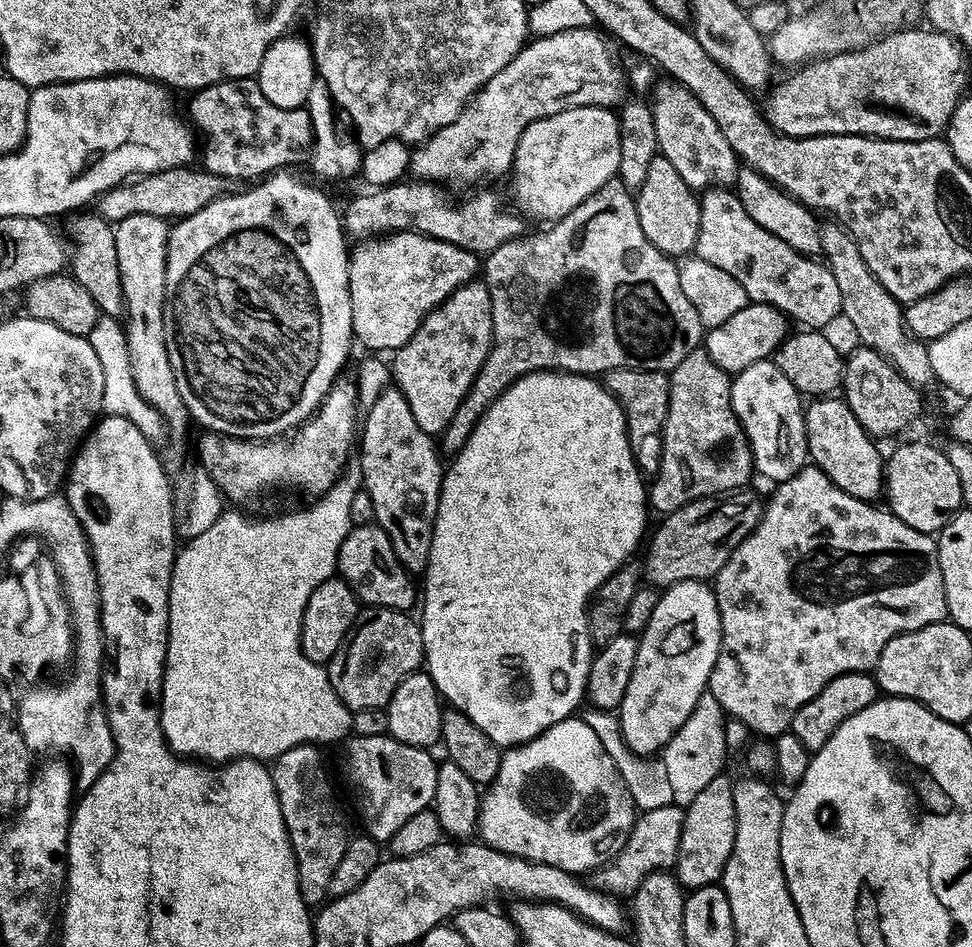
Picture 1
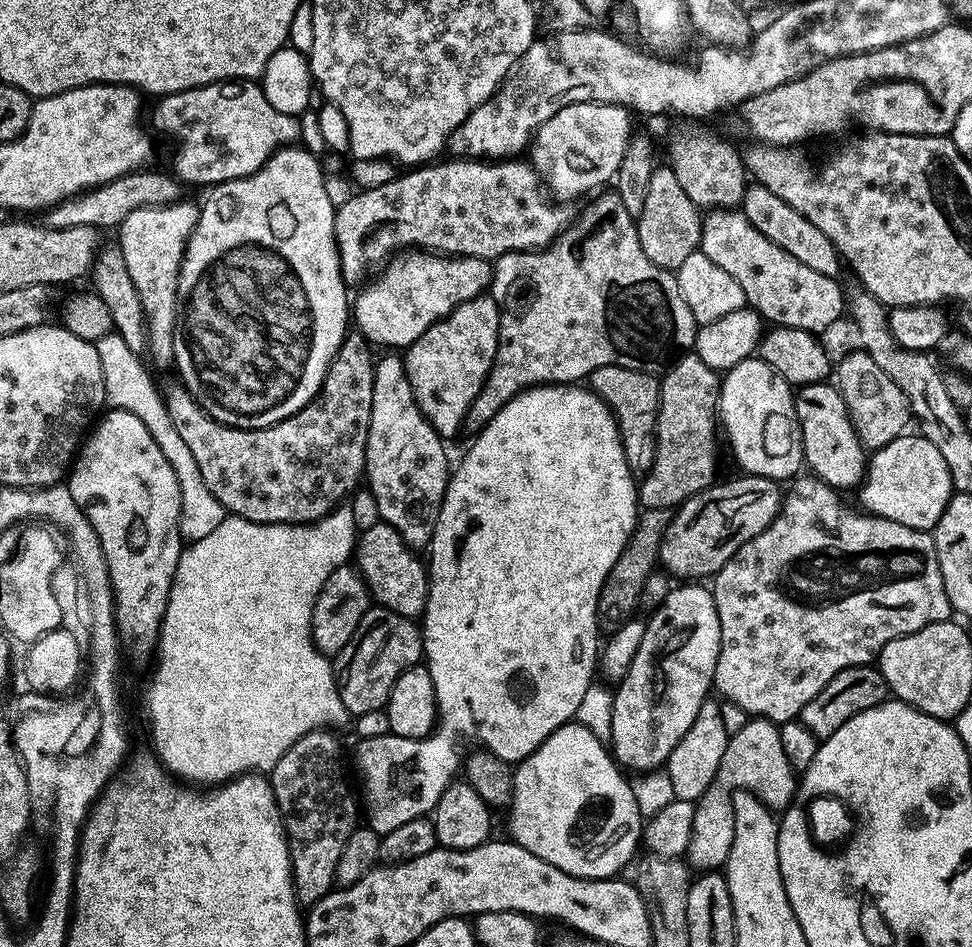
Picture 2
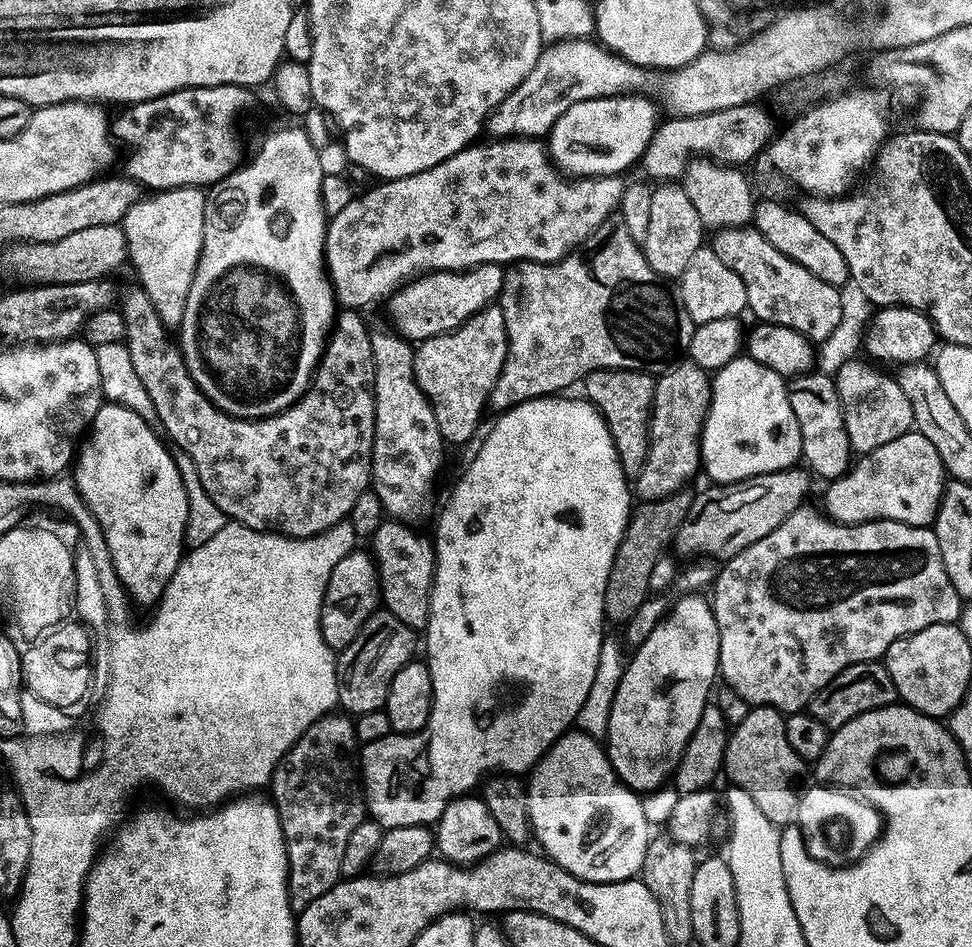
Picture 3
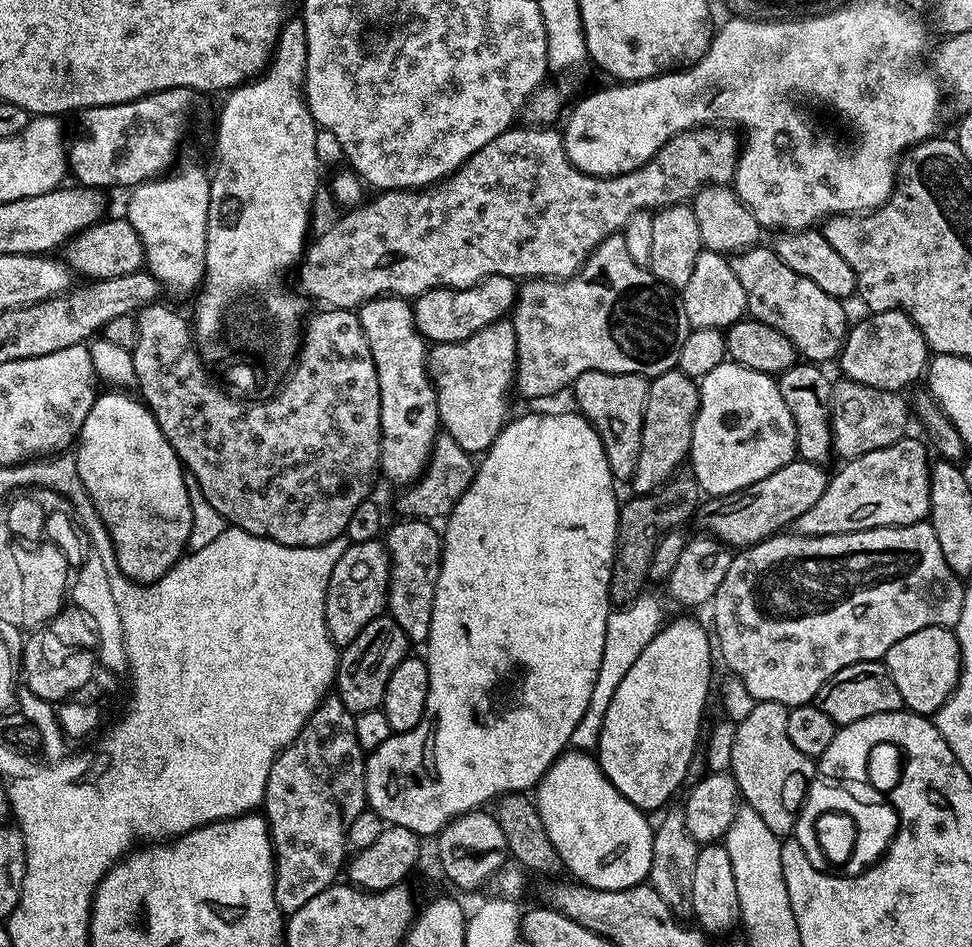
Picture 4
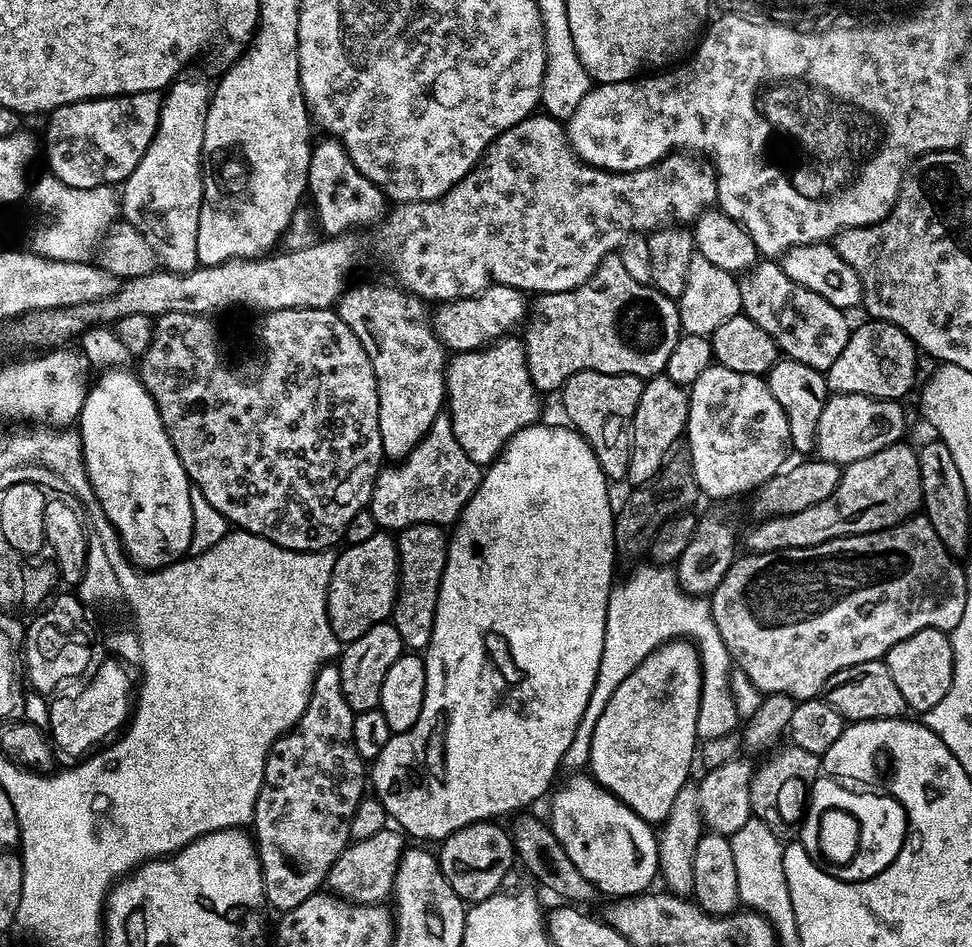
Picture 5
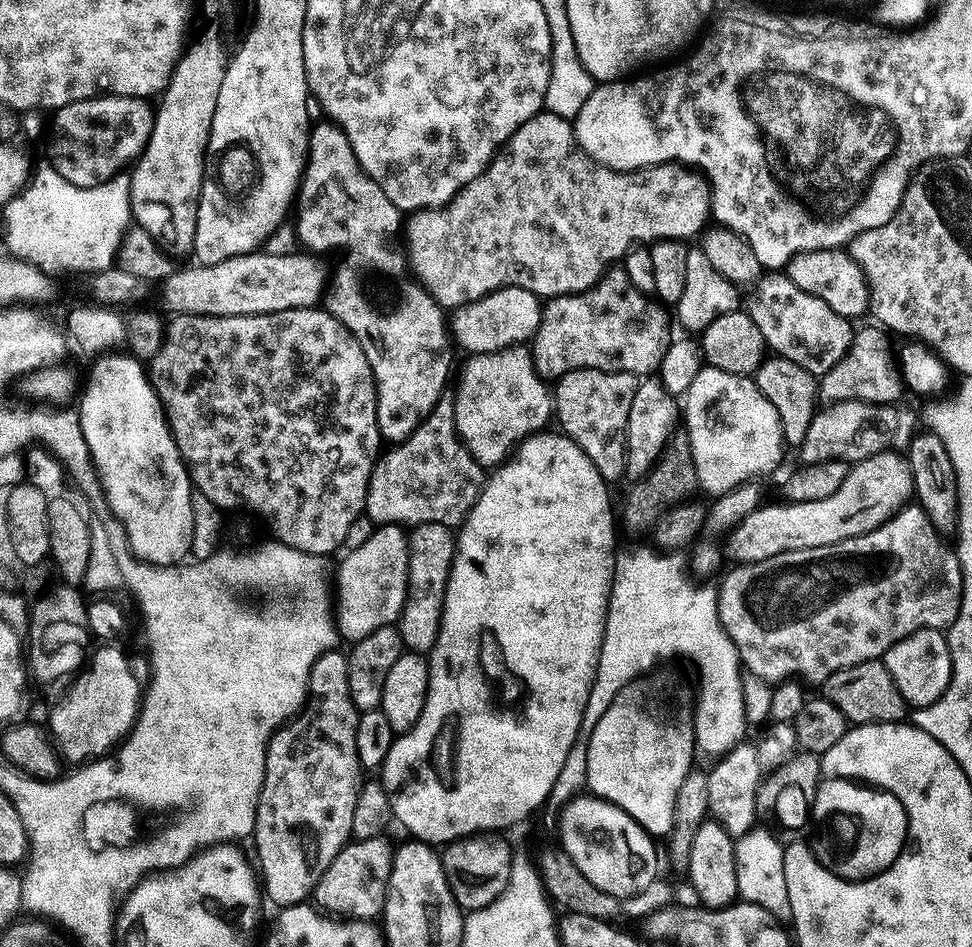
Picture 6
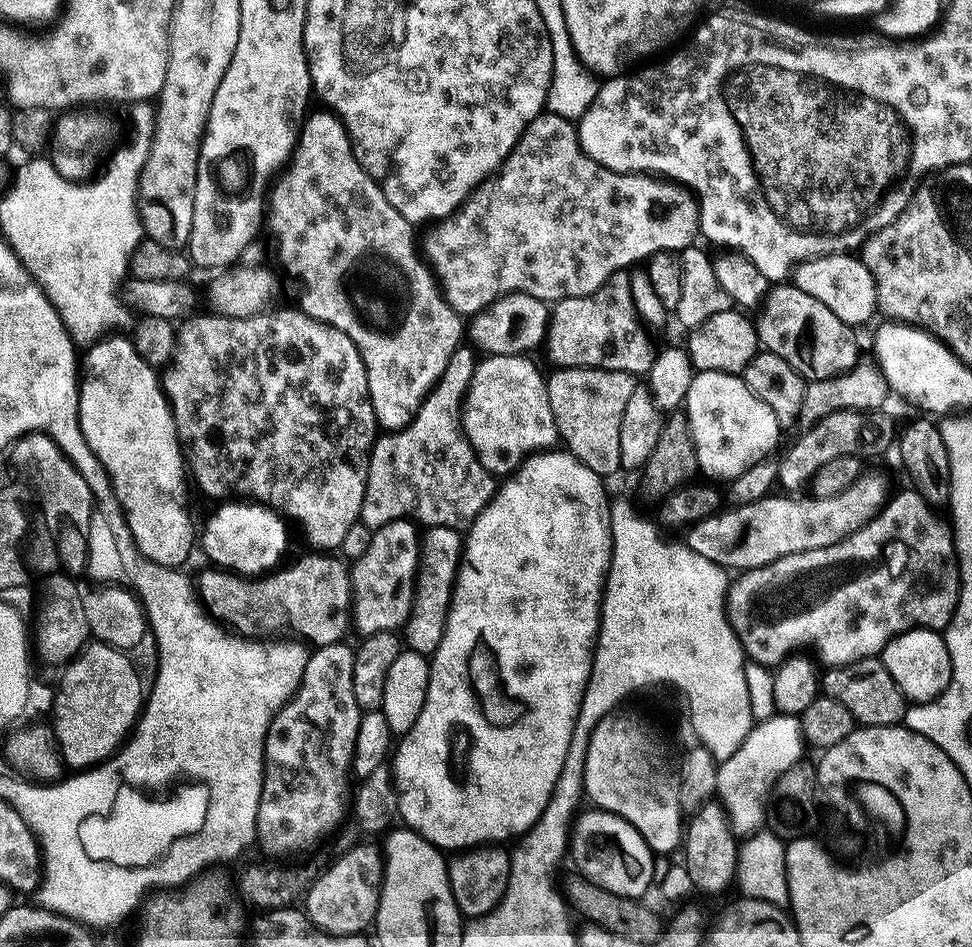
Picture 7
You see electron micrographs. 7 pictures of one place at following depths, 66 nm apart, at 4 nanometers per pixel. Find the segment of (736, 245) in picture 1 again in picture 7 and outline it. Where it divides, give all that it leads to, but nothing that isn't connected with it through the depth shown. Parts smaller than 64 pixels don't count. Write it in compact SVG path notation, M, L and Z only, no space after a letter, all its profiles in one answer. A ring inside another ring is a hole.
M788 284L776 286L765 296L758 315L760 315L760 320L755 321L755 327L759 343L767 351L778 354L778 358L782 358L782 362L786 362L805 381L833 380L836 376L841 376L844 372L856 367L858 363L856 336L852 333L855 331L846 326L842 318L838 318L838 314L834 314L827 306L822 306L818 298L810 298L810 294Z

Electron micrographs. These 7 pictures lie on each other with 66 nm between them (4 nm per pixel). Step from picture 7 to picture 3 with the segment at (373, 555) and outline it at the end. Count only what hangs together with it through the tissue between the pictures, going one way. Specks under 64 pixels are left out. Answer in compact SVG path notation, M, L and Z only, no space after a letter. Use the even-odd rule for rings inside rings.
M352 551L334 566L330 574L330 582L326 586L326 594L322 602L320 625L322 638L333 650L343 650L358 638L358 630L381 607L380 576L376 573L376 562L371 551Z

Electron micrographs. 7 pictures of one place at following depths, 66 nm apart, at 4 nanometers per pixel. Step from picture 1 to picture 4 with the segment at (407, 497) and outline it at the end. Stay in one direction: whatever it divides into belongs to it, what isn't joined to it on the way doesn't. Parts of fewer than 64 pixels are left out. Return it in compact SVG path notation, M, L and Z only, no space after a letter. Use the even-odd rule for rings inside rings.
M378 296L360 305L358 315L366 342L370 342L370 354L378 374L380 391L380 472L399 486L407 486L424 473L432 456L432 444L440 428L440 415L436 401L436 388L428 375L428 350L424 335L418 330L412 313L413 305L403 296Z

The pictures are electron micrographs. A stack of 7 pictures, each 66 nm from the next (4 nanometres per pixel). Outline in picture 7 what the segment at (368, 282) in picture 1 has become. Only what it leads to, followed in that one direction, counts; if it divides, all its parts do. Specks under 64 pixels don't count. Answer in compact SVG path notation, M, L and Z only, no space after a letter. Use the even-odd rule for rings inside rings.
M511 292L509 296L498 298L483 312L476 313L470 320L470 336L472 332L471 343L475 345L481 353L490 356L523 356L532 354L536 347L545 343L548 335L548 325L550 321L550 308L545 301L534 298L525 292Z

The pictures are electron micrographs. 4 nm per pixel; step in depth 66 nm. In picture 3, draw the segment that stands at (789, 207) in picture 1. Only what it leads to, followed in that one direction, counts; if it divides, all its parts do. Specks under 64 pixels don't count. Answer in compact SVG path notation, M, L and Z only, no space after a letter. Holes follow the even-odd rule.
M764 200L761 204L759 201L752 209L752 224L756 231L762 234L762 238L766 238L766 242L770 242L770 246L774 246L774 250L782 250L782 254L786 254L786 258L798 262L798 266L806 266L806 270L810 270L810 274L814 274L814 278L822 278L822 282L830 282L837 286L849 283L846 258L842 258L842 254L838 250L838 246L834 246L834 242L822 238L822 234L818 234L818 230L814 230L814 226L810 226L810 222L804 217L803 212L794 208L793 210L786 208L774 200Z

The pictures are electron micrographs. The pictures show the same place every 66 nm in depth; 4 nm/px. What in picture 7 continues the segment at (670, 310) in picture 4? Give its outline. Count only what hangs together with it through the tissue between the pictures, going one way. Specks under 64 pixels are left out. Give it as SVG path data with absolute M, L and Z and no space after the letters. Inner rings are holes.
M616 272L593 295L555 301L546 349L556 368L601 368L644 374L652 366L654 352L648 349L646 341L640 340L640 330L629 273Z

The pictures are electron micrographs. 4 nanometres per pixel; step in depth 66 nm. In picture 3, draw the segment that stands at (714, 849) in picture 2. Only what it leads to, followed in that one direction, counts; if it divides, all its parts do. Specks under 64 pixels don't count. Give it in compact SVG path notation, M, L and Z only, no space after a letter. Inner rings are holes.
M753 705L742 722L736 724L728 735L726 750L724 751L723 775L728 776L728 781L733 787L746 789L754 792L756 800L759 801L764 813L777 826L787 825L791 820L790 812L799 809L799 797L802 788L800 786L804 780L806 761L794 753L790 747L790 742L786 740L785 715L777 711L774 707L758 707Z

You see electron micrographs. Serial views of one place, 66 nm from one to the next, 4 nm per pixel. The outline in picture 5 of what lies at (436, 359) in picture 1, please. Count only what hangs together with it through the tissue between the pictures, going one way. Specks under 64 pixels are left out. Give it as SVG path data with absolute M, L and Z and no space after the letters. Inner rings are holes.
M509 334L494 344L486 344L482 348L475 348L469 352L455 353L447 361L444 386L446 415L452 420L454 438L458 438L458 446L466 450L466 458L470 458L475 464L481 466L491 464L503 452L511 436L541 419L540 400L542 396L532 384L530 370L526 366L524 341L519 335Z

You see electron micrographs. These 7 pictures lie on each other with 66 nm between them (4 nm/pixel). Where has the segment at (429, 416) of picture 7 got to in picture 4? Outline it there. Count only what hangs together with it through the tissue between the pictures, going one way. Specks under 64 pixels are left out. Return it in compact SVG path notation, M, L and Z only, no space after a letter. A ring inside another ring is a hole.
M447 434L437 435L432 444L432 456L424 468L424 473L413 480L411 484L403 489L404 492L396 500L396 508L399 515L404 518L415 518L429 522L439 521L447 518L454 510L454 506L466 494L466 490L472 485L472 479L476 473L476 464L473 457L454 438Z

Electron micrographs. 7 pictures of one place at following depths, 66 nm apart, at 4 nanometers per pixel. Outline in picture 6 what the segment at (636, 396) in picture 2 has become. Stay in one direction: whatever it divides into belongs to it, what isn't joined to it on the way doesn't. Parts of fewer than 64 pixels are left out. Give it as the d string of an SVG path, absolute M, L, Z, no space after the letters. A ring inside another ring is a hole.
M583 368L566 373L559 377L554 384L554 420L560 423L559 431L573 440L590 458L594 470L605 482L613 482L619 476L625 475L624 463L628 457L628 447L624 444L624 435L630 416L630 402L634 402L634 390L638 378L632 372L603 372L593 368Z

